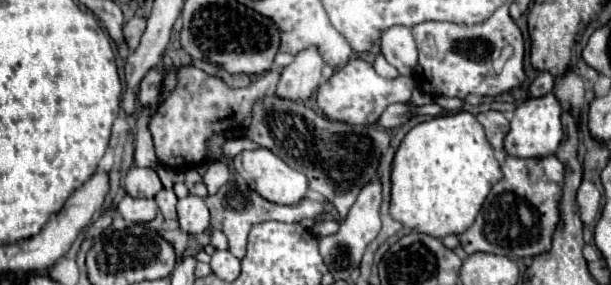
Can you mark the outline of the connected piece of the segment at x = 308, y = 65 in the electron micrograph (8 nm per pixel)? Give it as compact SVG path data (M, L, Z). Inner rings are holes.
M315 47L295 55L295 61L281 71L277 97L291 101L307 101L321 81L323 59Z

